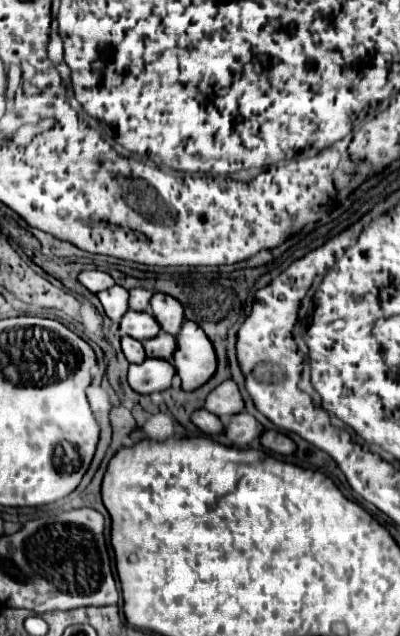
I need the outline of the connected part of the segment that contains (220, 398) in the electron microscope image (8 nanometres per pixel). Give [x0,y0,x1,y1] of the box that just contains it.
[204,379,244,419]

